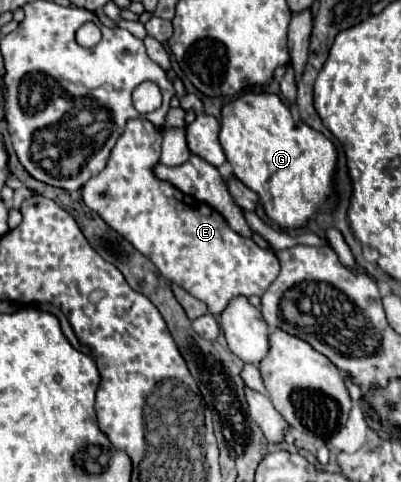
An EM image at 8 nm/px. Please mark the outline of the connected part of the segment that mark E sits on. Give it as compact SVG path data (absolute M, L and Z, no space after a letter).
M130 119L110 153L106 169L94 175L82 187L82 201L92 211L100 213L106 225L116 233L120 233L128 243L132 243L136 251L144 253L158 267L164 279L180 285L190 295L204 301L208 313L220 317L220 313L228 307L228 301L232 297L238 295L260 297L278 277L280 263L272 251L260 249L252 239L244 239L236 231L232 231L224 221L224 217L210 205L204 205L202 201L198 205L194 197L180 193L180 189L168 185L168 181L160 181L154 175L154 167L160 161L160 145L162 145L162 129L156 129L156 125L152 125L148 119Z

